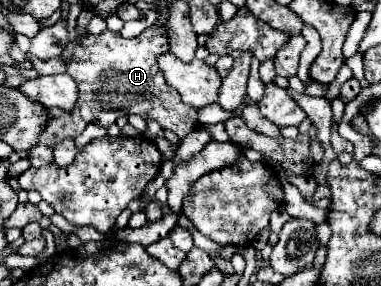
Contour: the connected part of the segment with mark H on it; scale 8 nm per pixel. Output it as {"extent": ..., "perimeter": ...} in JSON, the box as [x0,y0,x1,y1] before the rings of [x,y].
{"extent":[30,27,198,167],"perimeter":[[[148,27],[134,39],[124,39],[120,33],[106,29],[100,35],[86,35],[78,45],[72,43],[70,49],[62,53],[62,57],[68,63],[68,75],[78,83],[78,105],[74,107],[72,115],[62,113],[60,109],[50,111],[50,125],[46,127],[46,133],[42,133],[38,145],[30,149],[30,163],[34,167],[48,165],[52,161],[52,149],[58,141],[80,135],[88,123],[110,127],[120,115],[128,117],[134,113],[144,119],[154,119],[162,129],[174,131],[180,139],[194,131],[198,125],[196,109],[186,105],[180,93],[176,93],[176,89],[166,83],[162,69],[156,63],[156,57],[168,51],[170,37],[166,27]]]}

